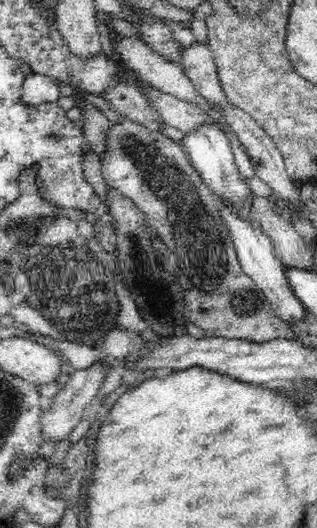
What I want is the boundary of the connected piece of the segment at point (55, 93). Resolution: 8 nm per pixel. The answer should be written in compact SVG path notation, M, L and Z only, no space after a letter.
M35 72L25 75L23 87L21 87L21 100L25 104L36 106L39 104L53 104L62 97L57 86L57 81L48 75Z

